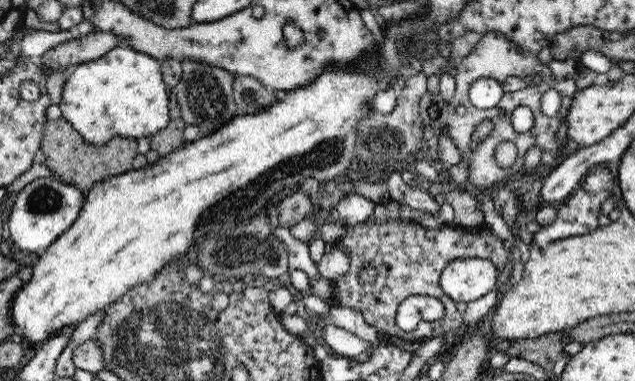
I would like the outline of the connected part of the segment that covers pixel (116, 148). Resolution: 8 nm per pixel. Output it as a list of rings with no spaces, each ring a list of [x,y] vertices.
[[[63,118],[47,122],[44,125],[44,137],[41,151],[45,154],[45,165],[59,181],[69,184],[85,194],[96,182],[102,182],[115,175],[133,170],[133,160],[138,155],[136,140],[115,137],[107,145],[96,147],[89,145],[73,129],[71,123]]]

